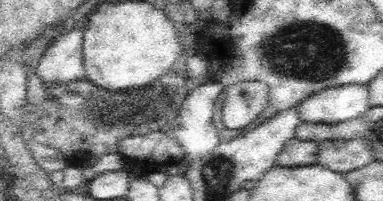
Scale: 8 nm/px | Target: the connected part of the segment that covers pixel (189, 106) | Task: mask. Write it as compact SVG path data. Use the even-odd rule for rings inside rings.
M205 80L205 83L191 91L178 109L175 119L171 121L177 141L185 152L185 161L195 161L199 157L213 151L219 145L218 131L214 125L212 115L216 99L224 92L224 88L215 80Z

